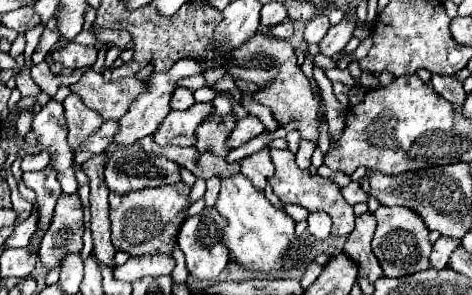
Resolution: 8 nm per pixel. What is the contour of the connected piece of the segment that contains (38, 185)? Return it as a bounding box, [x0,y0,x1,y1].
[23,162,61,252]

